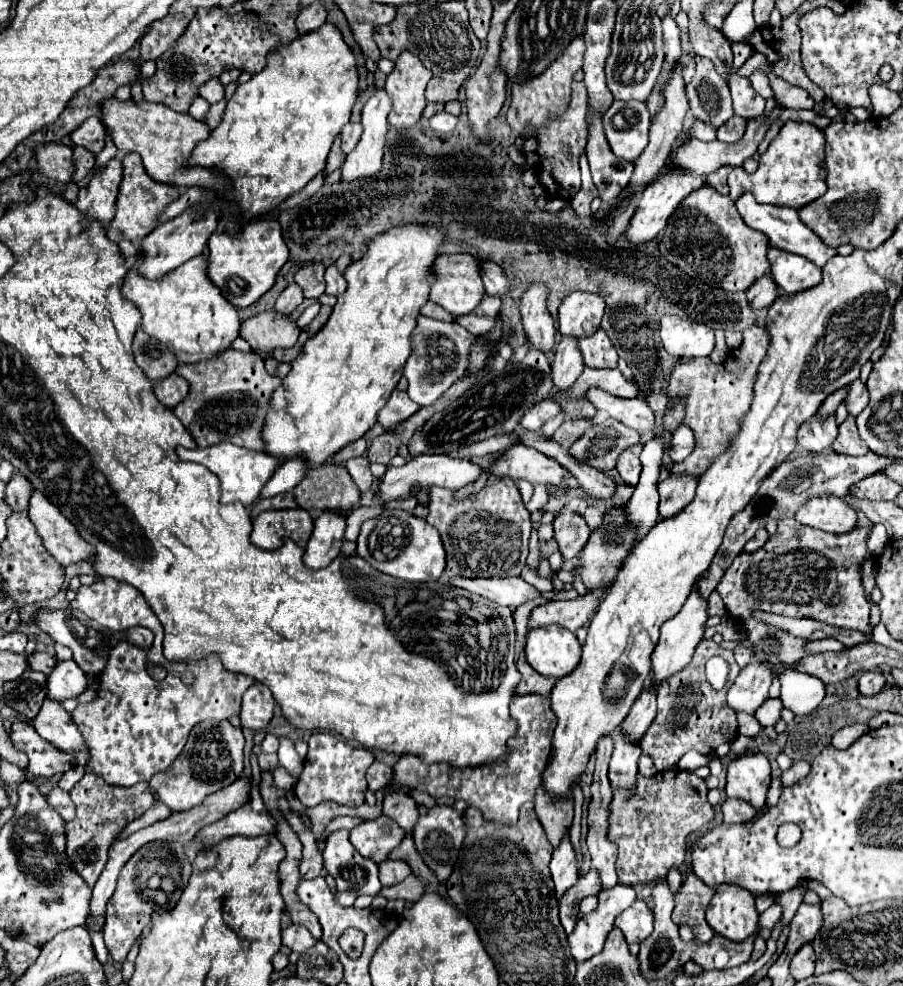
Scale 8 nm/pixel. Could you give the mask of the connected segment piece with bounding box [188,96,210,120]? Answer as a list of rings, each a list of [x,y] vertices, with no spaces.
[[[194,98],[194,102],[192,102],[192,106],[190,106],[190,114],[196,118],[196,120],[200,120],[202,116],[204,116],[204,110],[208,110],[210,108],[210,104],[204,100],[204,98]]]

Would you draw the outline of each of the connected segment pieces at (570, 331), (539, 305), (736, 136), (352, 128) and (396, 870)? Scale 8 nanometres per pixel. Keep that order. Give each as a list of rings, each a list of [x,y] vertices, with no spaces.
[[[572,292],[564,298],[558,310],[560,320],[560,334],[562,336],[576,336],[584,338],[594,334],[600,328],[604,316],[604,300],[598,294],[588,292]]]
[[[534,282],[534,284],[526,290],[526,294],[522,296],[520,316],[522,316],[522,324],[524,324],[524,332],[526,332],[526,336],[528,336],[528,342],[526,342],[524,346],[520,346],[520,348],[516,350],[516,354],[512,354],[512,356],[518,358],[518,362],[526,356],[528,344],[532,344],[534,348],[538,348],[540,352],[550,352],[550,350],[554,348],[554,342],[556,342],[556,340],[554,340],[554,334],[556,334],[556,330],[554,330],[554,320],[552,320],[552,316],[550,316],[548,310],[546,310],[546,294],[548,294],[546,284]]]
[[[732,116],[728,122],[724,122],[718,128],[718,140],[720,142],[736,142],[742,138],[744,130],[746,130],[746,118]]]
[[[346,124],[344,126],[344,130],[342,130],[342,152],[344,154],[350,154],[356,148],[360,134],[362,134],[360,124]]]
[[[386,860],[380,864],[380,882],[382,886],[400,884],[410,874],[410,866],[402,860]]]

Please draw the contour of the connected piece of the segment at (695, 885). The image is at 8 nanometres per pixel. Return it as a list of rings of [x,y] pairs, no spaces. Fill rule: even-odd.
[[[688,874],[674,894],[676,908],[672,912],[672,920],[676,924],[688,924],[694,930],[694,938],[700,942],[708,942],[714,936],[714,930],[708,926],[704,912],[714,896],[714,890],[700,882],[694,874]]]

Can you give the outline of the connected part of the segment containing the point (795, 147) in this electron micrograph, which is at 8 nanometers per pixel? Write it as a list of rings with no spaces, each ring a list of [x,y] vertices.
[[[786,122],[778,136],[770,142],[768,150],[760,156],[760,166],[751,175],[746,174],[742,168],[734,168],[730,172],[727,184],[729,196],[734,203],[744,192],[752,192],[756,202],[760,204],[772,204],[772,206],[792,206],[800,210],[802,206],[810,204],[818,196],[826,192],[824,182],[824,134],[814,124],[808,122]]]

